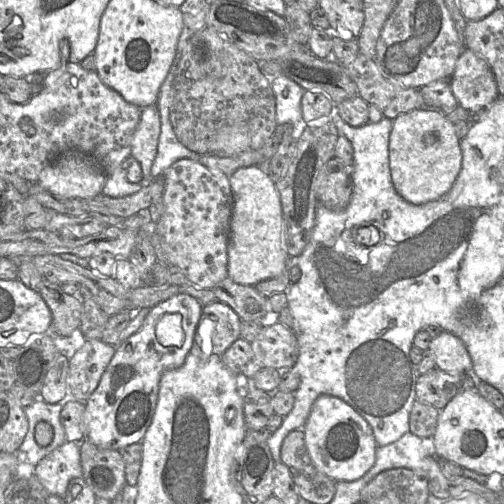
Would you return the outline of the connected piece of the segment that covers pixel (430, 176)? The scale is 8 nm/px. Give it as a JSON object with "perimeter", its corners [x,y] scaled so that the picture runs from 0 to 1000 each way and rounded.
{"perimeter":[[[819,216],[792,228],[774,264],[772,323],[782,373],[800,395],[823,407],[871,395],[891,381],[915,337],[903,248],[873,220]]]}

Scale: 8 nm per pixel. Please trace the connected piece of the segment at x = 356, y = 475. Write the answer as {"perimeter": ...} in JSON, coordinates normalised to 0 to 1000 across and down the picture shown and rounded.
{"perimeter":[[[635,784],[601,845],[605,881],[631,935],[673,954],[704,954],[726,940],[746,913],[748,879],[730,837],[675,790]]]}

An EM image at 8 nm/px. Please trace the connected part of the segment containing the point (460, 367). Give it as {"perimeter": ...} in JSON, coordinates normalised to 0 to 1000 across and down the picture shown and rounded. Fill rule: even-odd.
{"perimeter":[[[879,657],[857,673],[851,692],[861,702],[865,730],[895,742],[937,740],[937,714],[921,681],[895,659]]]}

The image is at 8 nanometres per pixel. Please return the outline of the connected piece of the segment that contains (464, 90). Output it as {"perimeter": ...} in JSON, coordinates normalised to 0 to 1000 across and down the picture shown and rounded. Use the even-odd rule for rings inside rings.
{"perimeter":[[[925,93],[891,161],[909,206],[925,218],[972,212],[992,192],[968,125]]]}

